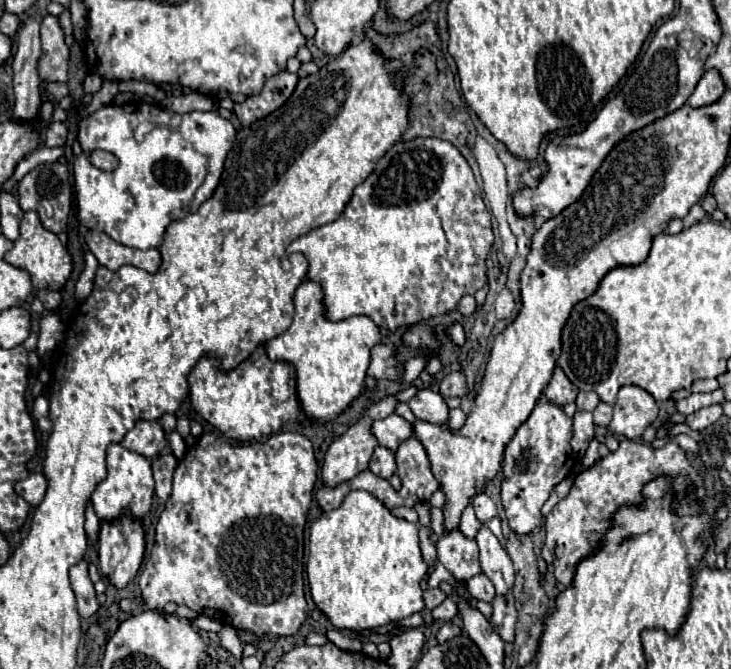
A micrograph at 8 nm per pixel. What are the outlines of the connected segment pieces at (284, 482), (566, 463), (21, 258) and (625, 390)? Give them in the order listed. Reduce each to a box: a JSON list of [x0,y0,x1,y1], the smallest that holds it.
[[139,433,319,637],[501,401,575,535],[5,211,71,289],[609,385,657,439]]

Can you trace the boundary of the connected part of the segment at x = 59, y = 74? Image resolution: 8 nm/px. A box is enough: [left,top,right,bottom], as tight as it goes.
[37,15,69,91]

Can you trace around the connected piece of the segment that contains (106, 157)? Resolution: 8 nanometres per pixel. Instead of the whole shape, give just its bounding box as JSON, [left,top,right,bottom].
[90,149,118,171]

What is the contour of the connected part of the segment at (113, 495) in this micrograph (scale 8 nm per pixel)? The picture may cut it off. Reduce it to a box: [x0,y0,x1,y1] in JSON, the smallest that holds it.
[91,445,153,523]

